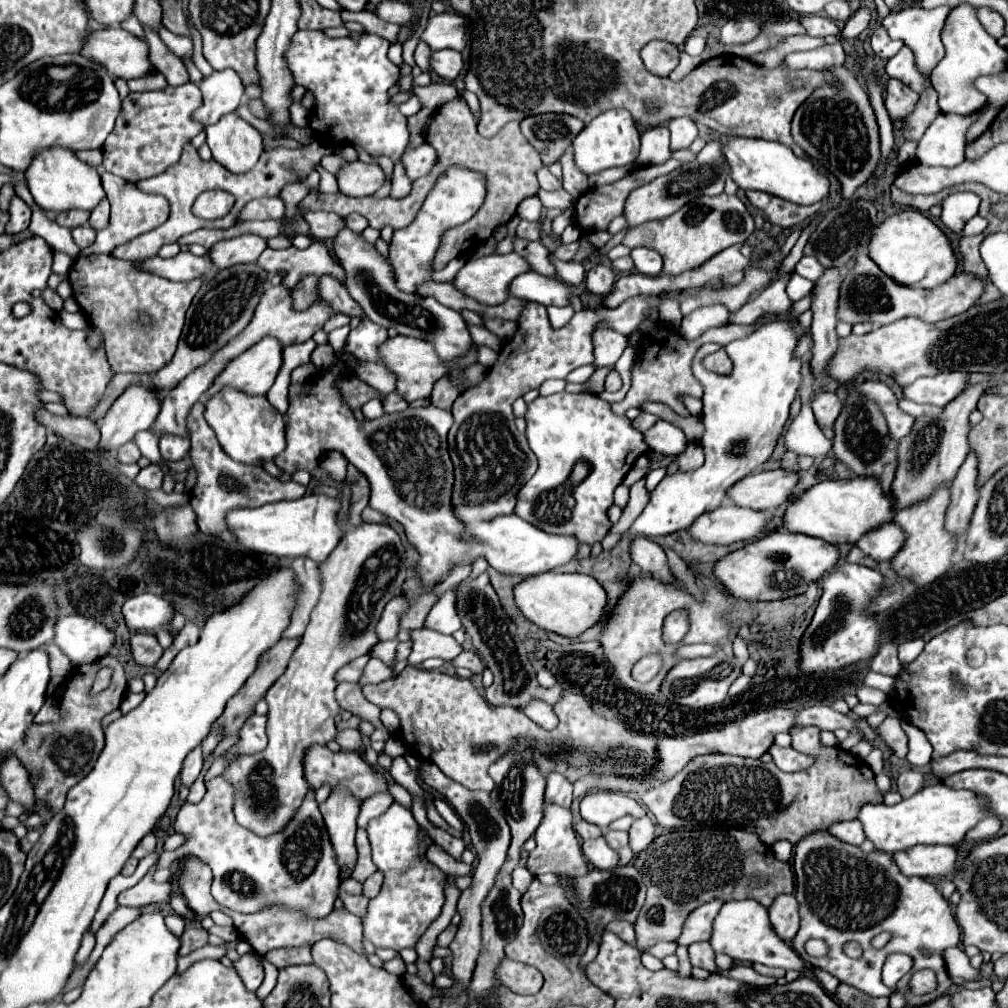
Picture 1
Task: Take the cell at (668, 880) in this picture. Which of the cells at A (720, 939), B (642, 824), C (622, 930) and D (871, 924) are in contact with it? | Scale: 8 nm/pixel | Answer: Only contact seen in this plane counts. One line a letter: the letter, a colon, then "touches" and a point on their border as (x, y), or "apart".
A: touches (748, 898)
B: touches (646, 847)
C: touches (634, 933)
D: touches (794, 876)

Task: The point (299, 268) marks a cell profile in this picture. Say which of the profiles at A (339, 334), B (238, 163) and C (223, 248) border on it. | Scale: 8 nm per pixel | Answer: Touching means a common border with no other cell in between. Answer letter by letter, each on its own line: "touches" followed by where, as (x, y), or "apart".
A: apart
B: apart
C: touches (260, 255)

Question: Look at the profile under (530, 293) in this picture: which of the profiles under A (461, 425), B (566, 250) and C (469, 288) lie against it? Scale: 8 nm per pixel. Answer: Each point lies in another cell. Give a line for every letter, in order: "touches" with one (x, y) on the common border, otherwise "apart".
A: touches (537, 303)
B: apart
C: touches (513, 280)

